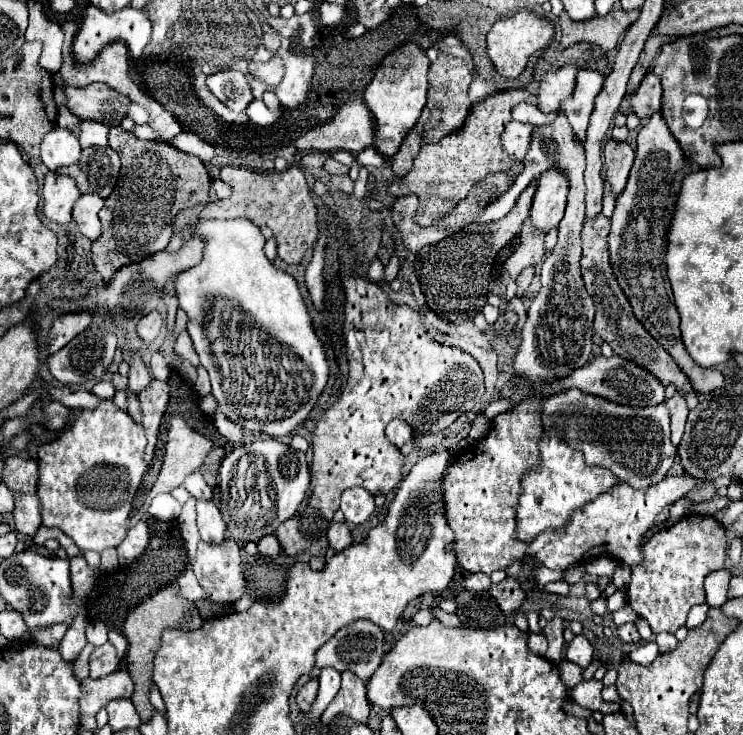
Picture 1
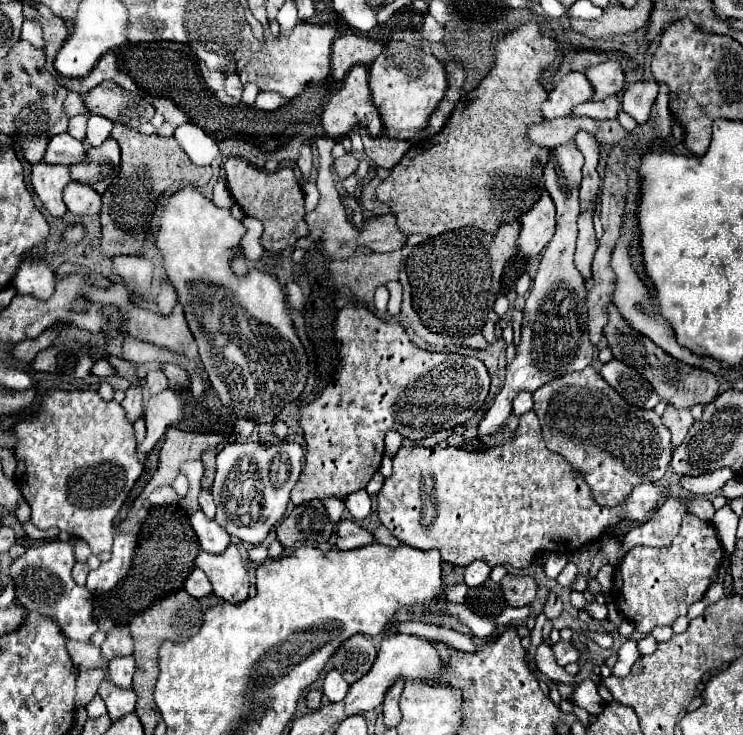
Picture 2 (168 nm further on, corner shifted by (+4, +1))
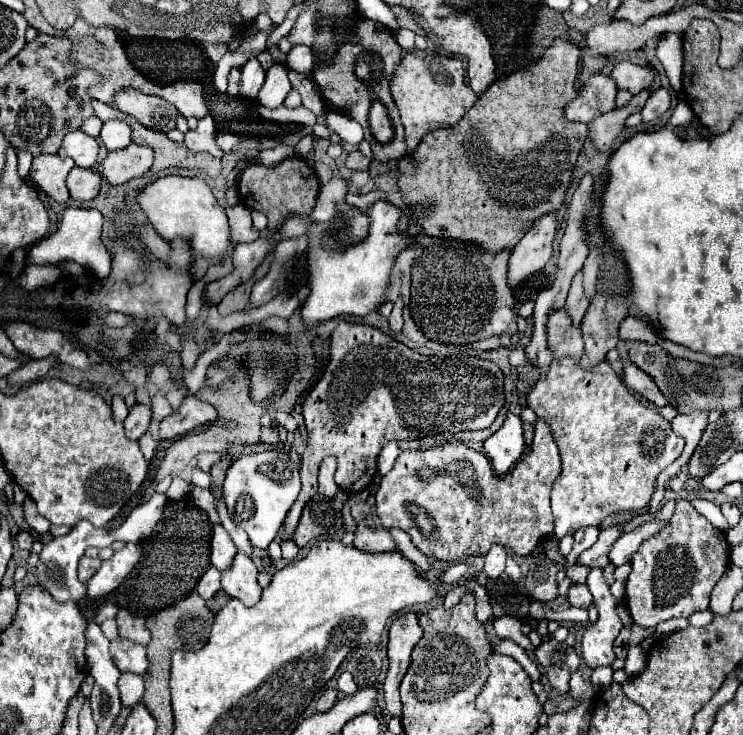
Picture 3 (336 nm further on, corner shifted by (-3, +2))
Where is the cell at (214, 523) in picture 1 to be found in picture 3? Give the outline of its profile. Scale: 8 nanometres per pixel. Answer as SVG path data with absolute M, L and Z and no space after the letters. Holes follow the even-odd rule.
M214 526L214 534L212 534L212 554L210 554L210 560L212 560L212 566L218 568L220 572L228 570L232 566L232 560L236 556L236 546L234 542L230 540L228 532L222 528L222 526Z

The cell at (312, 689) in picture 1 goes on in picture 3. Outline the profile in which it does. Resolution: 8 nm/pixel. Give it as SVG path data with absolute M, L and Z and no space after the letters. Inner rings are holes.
M326 690L326 692L318 698L318 704L316 704L318 712L326 712L326 710L330 710L330 708L334 706L336 698L338 698L338 692L336 692L336 690Z

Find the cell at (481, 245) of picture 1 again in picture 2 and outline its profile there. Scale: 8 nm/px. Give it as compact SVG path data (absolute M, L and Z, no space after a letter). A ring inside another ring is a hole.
M519 221L505 223L495 233L485 233L477 227L463 227L457 231L431 237L407 255L407 275L413 289L413 307L423 323L443 335L471 335L477 333L501 291L501 273L505 263L517 255Z

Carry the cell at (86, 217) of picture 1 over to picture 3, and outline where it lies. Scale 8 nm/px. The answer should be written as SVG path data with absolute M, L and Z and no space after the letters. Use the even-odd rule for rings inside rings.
M74 166L68 174L68 190L70 190L70 196L74 200L80 200L80 202L86 202L86 200L94 200L100 192L100 180L102 176L94 170L94 168L80 168L80 166Z

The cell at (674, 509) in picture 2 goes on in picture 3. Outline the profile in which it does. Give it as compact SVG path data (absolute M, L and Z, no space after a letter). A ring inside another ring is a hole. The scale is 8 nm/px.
M646 522L646 524L642 524L640 528L622 534L622 536L612 544L612 548L610 548L610 552L608 552L610 562L614 562L616 566L626 564L626 562L632 558L632 554L638 550L638 546L640 546L646 538L650 538L650 534L656 534L656 530L660 530L660 526L664 526L664 522Z

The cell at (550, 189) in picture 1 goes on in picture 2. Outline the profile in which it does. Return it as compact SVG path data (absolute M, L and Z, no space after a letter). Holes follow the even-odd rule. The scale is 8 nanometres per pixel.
M543 191L541 199L521 217L519 253L523 257L539 255L555 235L555 205L551 195Z

